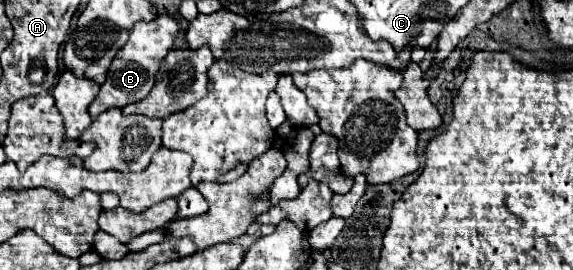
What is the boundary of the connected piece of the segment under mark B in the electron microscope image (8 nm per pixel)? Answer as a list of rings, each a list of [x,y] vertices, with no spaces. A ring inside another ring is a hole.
[[[159,16],[151,22],[137,22],[129,34],[127,44],[117,52],[117,56],[109,68],[109,76],[107,76],[105,84],[99,88],[97,98],[89,106],[91,118],[97,118],[101,112],[105,112],[109,108],[123,108],[127,104],[135,104],[135,102],[143,100],[151,92],[151,88],[155,84],[155,74],[157,74],[159,62],[165,58],[165,54],[173,46],[173,40],[177,34],[179,34],[177,20],[173,20],[169,16]]]

